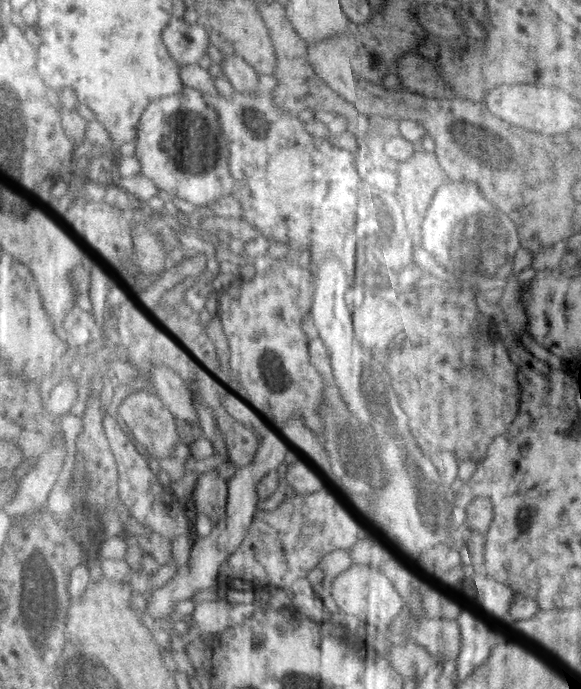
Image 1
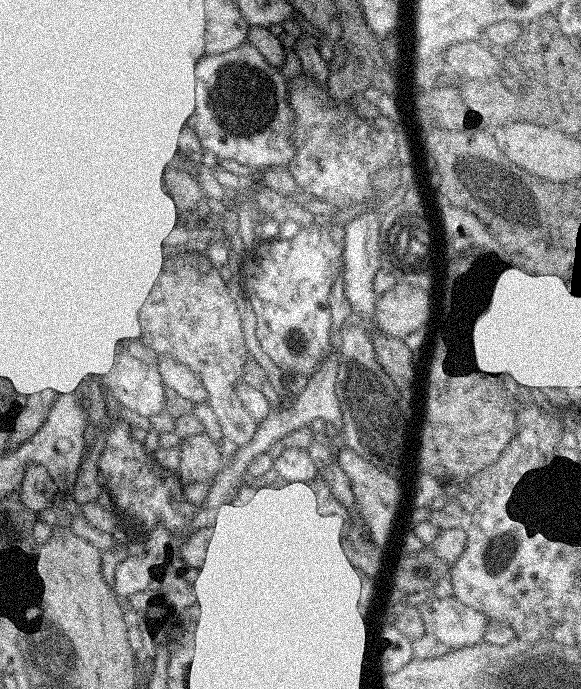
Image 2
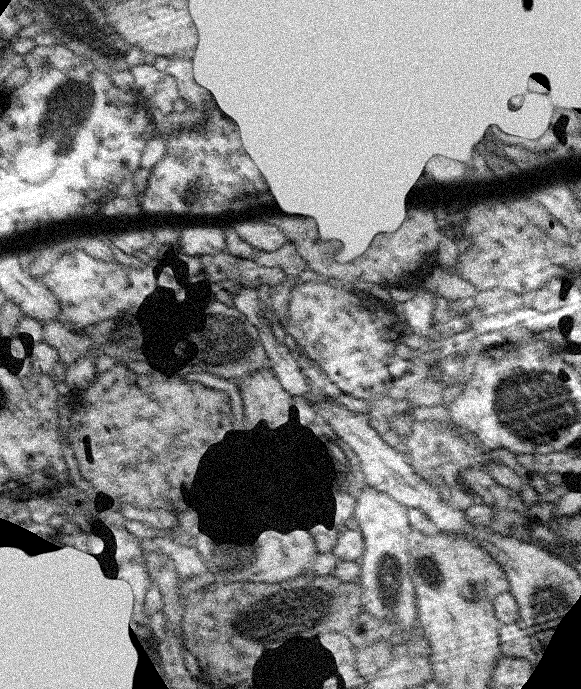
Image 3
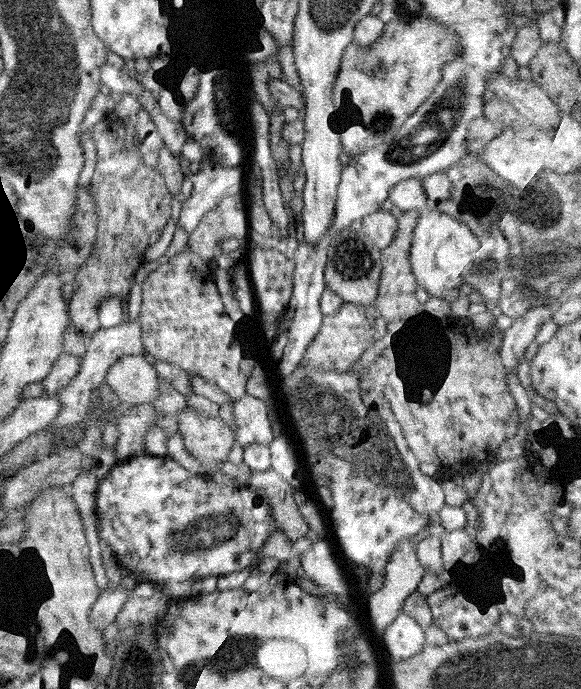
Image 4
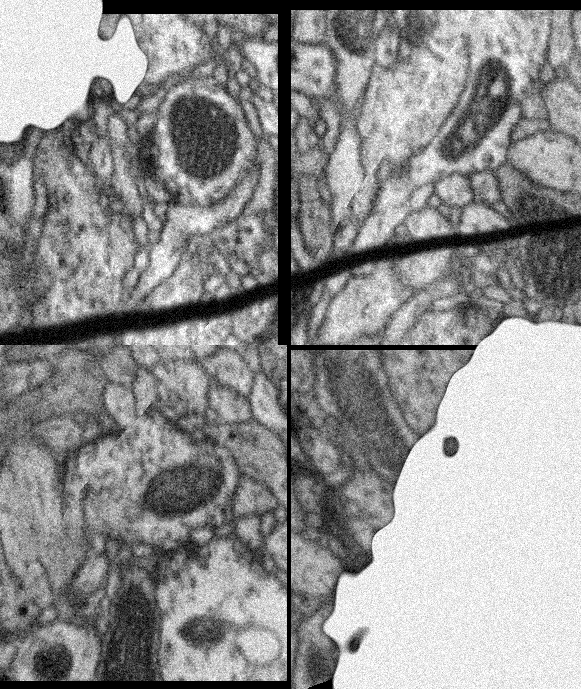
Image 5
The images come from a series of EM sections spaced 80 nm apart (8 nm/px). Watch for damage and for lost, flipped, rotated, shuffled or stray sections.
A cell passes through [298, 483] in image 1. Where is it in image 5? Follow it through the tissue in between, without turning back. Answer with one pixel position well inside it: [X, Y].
[266, 409]

